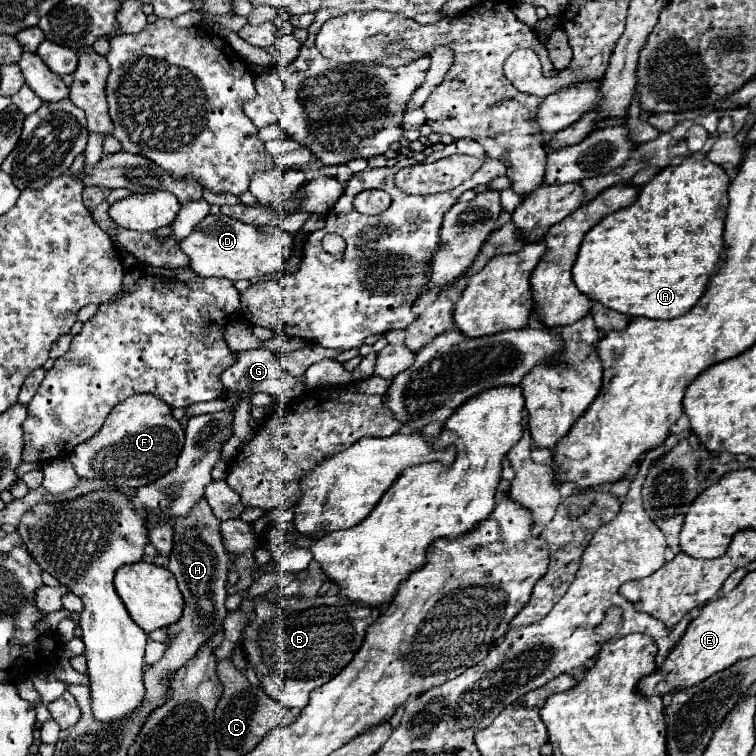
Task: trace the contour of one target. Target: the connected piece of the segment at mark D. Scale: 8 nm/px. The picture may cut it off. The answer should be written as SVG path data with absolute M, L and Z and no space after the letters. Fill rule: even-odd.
M222 213L206 215L188 237L180 241L180 249L190 257L190 269L200 277L224 277L230 281L254 279L276 273L292 253L292 235L272 225L246 225Z

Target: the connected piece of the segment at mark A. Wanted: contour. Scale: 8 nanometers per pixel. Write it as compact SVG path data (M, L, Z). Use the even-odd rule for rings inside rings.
M700 153L686 157L680 165L662 169L642 187L636 203L604 217L590 233L586 233L572 273L576 287L592 301L608 305L628 317L674 319L688 313L706 291L716 265L722 261L728 185L730 177L726 171Z

